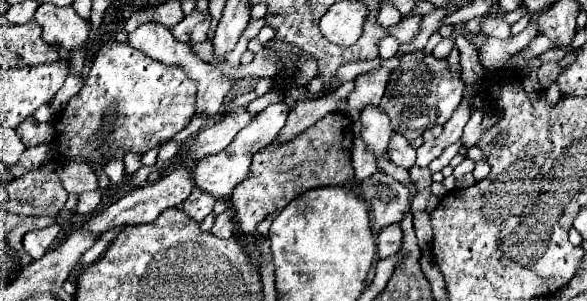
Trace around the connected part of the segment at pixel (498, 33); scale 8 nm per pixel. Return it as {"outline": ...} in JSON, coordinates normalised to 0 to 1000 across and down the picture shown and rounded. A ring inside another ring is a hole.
{"outline":[[[850,53],[826,56],[819,70],[819,103],[826,103],[826,110],[833,110],[833,116],[850,130],[864,130],[867,123],[867,76]]]}

